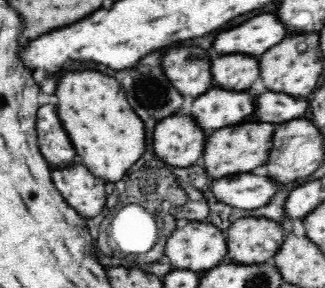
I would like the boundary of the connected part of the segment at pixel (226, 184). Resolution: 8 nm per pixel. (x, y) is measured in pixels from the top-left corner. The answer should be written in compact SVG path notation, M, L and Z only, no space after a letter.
M259 171L212 180L209 190L220 203L247 211L267 205L278 186Z

